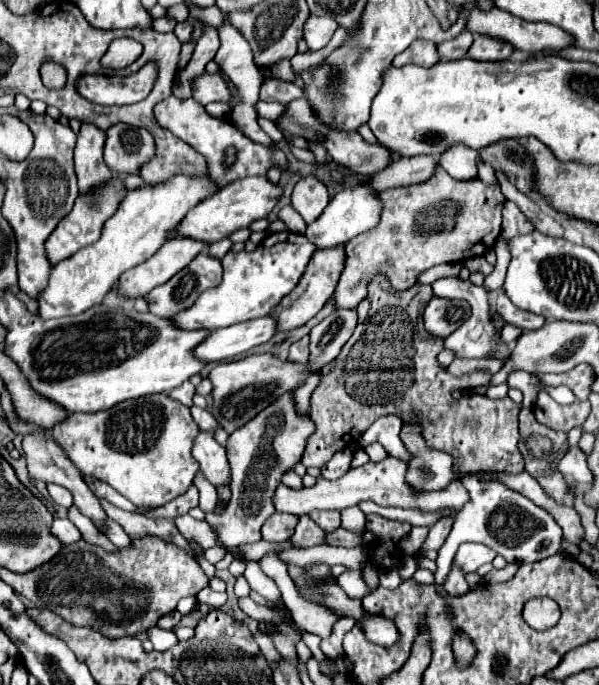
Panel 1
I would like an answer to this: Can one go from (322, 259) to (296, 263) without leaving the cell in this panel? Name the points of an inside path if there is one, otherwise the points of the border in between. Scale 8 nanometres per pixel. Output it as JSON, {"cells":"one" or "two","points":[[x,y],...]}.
{"cells":"two","points":[[273,313],[274,309],[282,302],[282,299],[299,285],[313,254],[318,249]]}

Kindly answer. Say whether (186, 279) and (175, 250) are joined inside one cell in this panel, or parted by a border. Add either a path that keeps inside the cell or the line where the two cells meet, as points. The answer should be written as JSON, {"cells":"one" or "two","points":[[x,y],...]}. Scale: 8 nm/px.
{"cells":"two","points":[[143,297],[157,286],[162,286],[171,278],[174,278],[175,274],[178,274],[181,270],[186,269],[199,254],[207,252]]}

